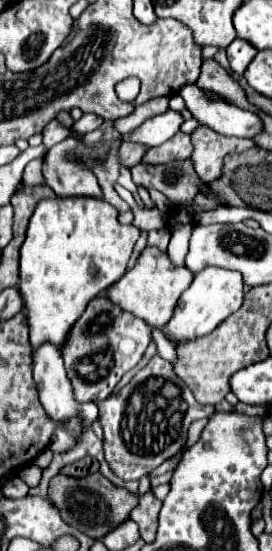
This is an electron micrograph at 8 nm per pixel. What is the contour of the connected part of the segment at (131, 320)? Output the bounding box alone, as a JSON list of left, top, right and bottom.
[63,295,151,401]

